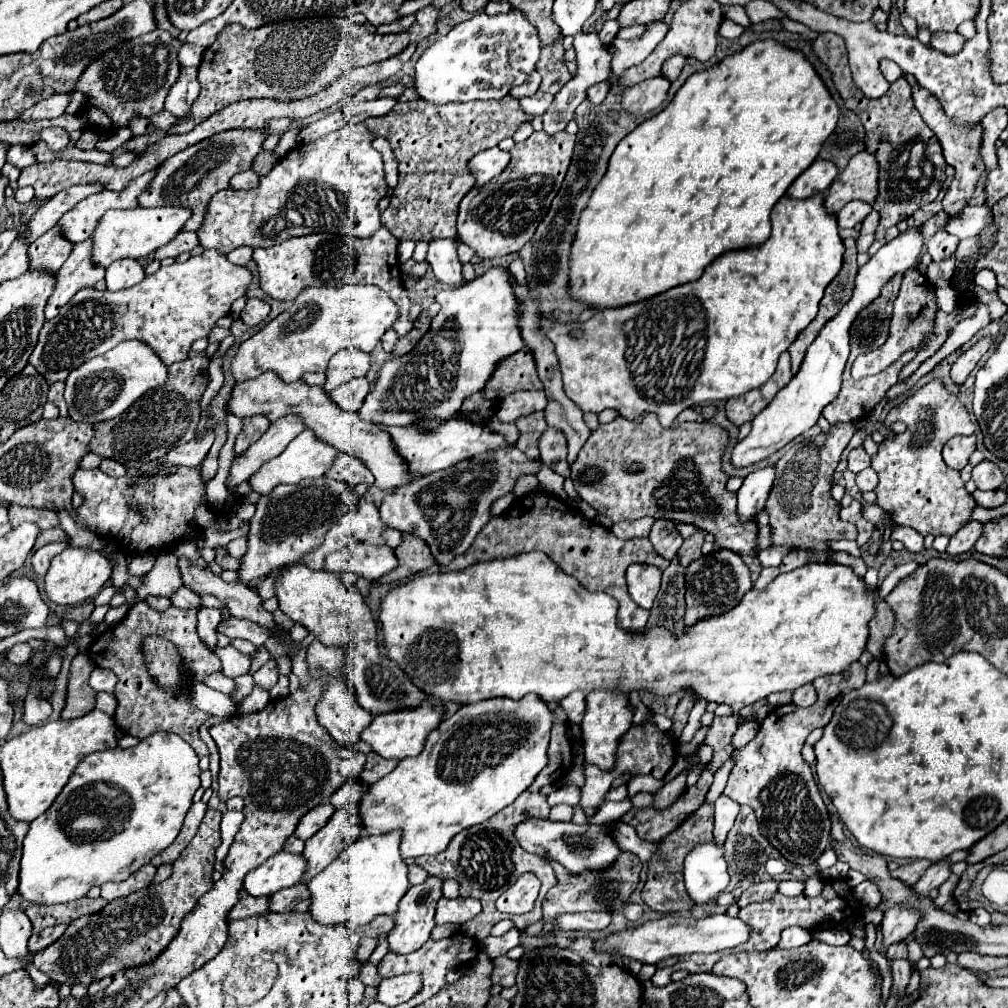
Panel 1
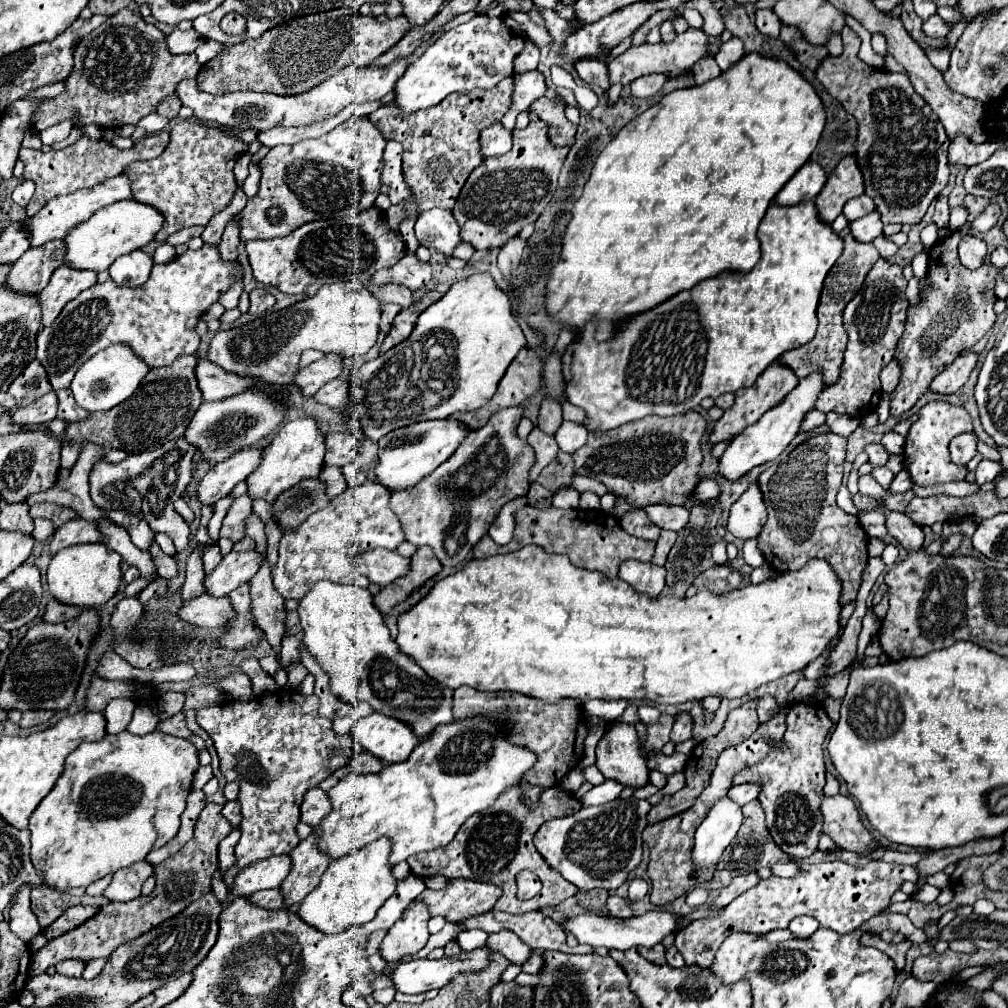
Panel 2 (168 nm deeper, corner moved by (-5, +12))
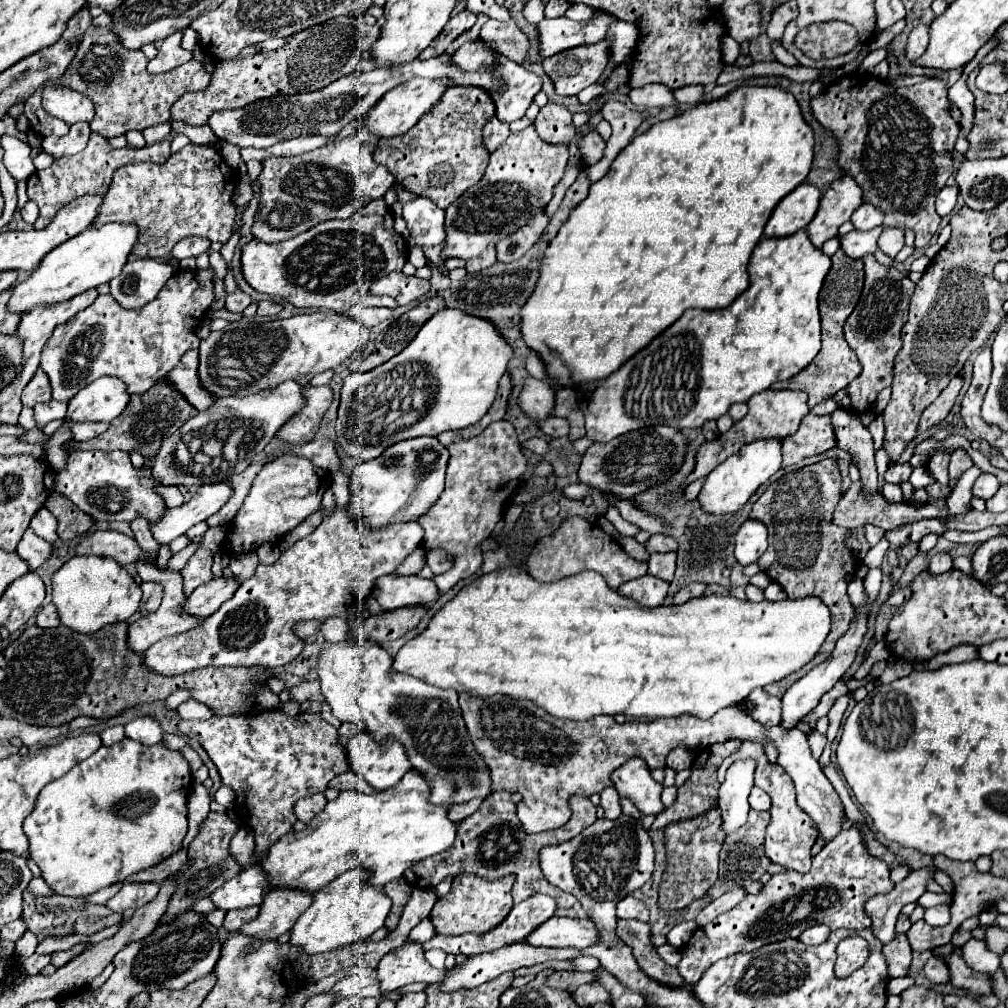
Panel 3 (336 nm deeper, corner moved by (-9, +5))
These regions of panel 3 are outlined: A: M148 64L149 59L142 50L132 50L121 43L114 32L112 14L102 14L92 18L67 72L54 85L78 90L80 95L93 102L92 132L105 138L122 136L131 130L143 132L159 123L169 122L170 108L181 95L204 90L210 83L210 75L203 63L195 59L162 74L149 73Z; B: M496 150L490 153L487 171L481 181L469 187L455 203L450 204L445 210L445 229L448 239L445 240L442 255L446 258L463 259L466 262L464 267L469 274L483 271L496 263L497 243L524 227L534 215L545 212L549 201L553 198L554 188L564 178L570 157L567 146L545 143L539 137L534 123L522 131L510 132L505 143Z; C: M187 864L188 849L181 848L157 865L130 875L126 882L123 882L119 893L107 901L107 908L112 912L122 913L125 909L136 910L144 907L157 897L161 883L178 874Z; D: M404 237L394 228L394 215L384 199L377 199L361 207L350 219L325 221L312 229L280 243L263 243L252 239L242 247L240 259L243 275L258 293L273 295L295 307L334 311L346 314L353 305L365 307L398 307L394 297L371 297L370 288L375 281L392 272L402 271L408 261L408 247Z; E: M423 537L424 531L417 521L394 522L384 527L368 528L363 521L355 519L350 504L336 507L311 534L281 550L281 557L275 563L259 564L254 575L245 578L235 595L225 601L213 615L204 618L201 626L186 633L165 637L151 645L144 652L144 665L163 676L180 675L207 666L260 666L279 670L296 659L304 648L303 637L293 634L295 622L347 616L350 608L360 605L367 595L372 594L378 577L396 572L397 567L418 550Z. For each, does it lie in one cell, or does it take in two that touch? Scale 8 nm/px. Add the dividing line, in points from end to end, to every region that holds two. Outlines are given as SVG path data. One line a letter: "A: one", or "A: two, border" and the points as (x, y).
A: one
B: one
C: two, border (126, 882), (155, 881), (160, 884)
D: one
E: one

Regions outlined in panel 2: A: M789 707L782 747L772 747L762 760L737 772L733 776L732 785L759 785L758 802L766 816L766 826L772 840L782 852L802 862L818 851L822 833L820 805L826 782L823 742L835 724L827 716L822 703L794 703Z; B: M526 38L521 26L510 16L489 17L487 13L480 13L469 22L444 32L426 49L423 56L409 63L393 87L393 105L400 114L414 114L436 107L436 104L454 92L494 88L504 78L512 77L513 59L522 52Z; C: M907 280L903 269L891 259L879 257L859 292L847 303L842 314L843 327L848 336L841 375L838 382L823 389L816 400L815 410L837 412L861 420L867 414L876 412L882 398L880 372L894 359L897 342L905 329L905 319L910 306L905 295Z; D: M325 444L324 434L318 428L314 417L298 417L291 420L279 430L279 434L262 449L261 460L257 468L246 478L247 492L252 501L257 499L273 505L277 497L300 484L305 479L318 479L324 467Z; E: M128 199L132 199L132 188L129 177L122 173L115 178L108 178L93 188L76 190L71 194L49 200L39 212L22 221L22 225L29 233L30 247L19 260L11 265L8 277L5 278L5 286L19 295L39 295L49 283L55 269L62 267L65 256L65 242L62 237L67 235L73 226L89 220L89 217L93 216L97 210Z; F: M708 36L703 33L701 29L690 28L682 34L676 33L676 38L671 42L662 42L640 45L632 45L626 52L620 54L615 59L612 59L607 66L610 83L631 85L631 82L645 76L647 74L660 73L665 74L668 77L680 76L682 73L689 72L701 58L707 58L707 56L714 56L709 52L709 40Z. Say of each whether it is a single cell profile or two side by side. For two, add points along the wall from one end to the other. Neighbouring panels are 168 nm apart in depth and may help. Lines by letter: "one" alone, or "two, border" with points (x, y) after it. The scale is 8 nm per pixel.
A: one
B: one
C: one
D: one
E: two, border (61, 239), (51, 239), (43, 245), (29, 247)
F: one

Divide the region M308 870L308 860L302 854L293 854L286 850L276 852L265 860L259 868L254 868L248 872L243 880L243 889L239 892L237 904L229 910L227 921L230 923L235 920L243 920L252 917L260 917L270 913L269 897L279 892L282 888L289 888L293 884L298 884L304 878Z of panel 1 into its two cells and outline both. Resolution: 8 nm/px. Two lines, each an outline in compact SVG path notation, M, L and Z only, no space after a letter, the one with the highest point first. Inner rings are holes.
M286 850L276 852L259 868L248 872L243 880L243 891L251 896L271 897L282 888L298 884L308 870L308 860L302 854Z
M241 889L237 904L227 914L227 921L230 923L235 920L260 917L268 913L270 913L269 897L251 896Z

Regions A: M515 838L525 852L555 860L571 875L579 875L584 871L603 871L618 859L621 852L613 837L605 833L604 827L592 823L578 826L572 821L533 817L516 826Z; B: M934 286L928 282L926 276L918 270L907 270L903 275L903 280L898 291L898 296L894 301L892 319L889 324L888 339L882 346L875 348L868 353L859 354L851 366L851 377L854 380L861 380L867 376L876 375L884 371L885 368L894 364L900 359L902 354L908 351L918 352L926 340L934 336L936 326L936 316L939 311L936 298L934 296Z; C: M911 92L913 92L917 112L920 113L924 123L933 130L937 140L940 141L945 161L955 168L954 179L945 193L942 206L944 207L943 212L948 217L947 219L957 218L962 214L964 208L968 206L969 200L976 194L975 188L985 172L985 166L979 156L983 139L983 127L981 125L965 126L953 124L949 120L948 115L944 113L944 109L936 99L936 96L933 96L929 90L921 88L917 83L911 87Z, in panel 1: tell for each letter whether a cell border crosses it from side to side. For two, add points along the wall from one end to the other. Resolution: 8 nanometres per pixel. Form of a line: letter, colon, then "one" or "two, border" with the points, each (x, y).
A: one
B: one
C: one

